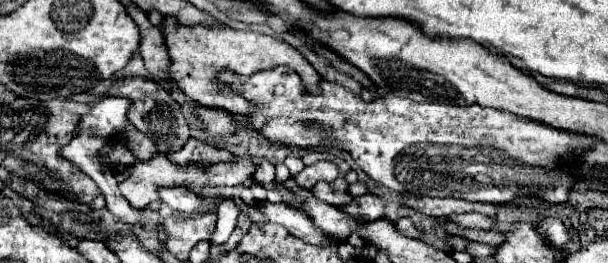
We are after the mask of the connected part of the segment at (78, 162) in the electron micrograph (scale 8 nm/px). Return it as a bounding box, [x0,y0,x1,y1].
[58,96,142,224]

